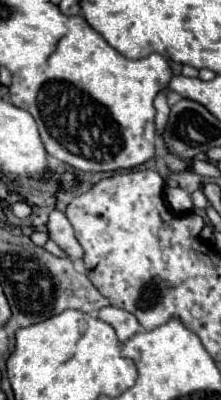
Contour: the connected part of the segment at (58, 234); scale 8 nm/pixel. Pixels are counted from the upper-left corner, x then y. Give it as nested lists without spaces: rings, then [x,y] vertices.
[[[53,211],[49,215],[49,221],[47,221],[47,231],[49,231],[49,237],[69,255],[69,259],[83,259],[83,247],[79,245],[79,241],[75,239],[75,233],[73,233],[73,227],[69,223],[69,219],[65,217],[63,211]]]

